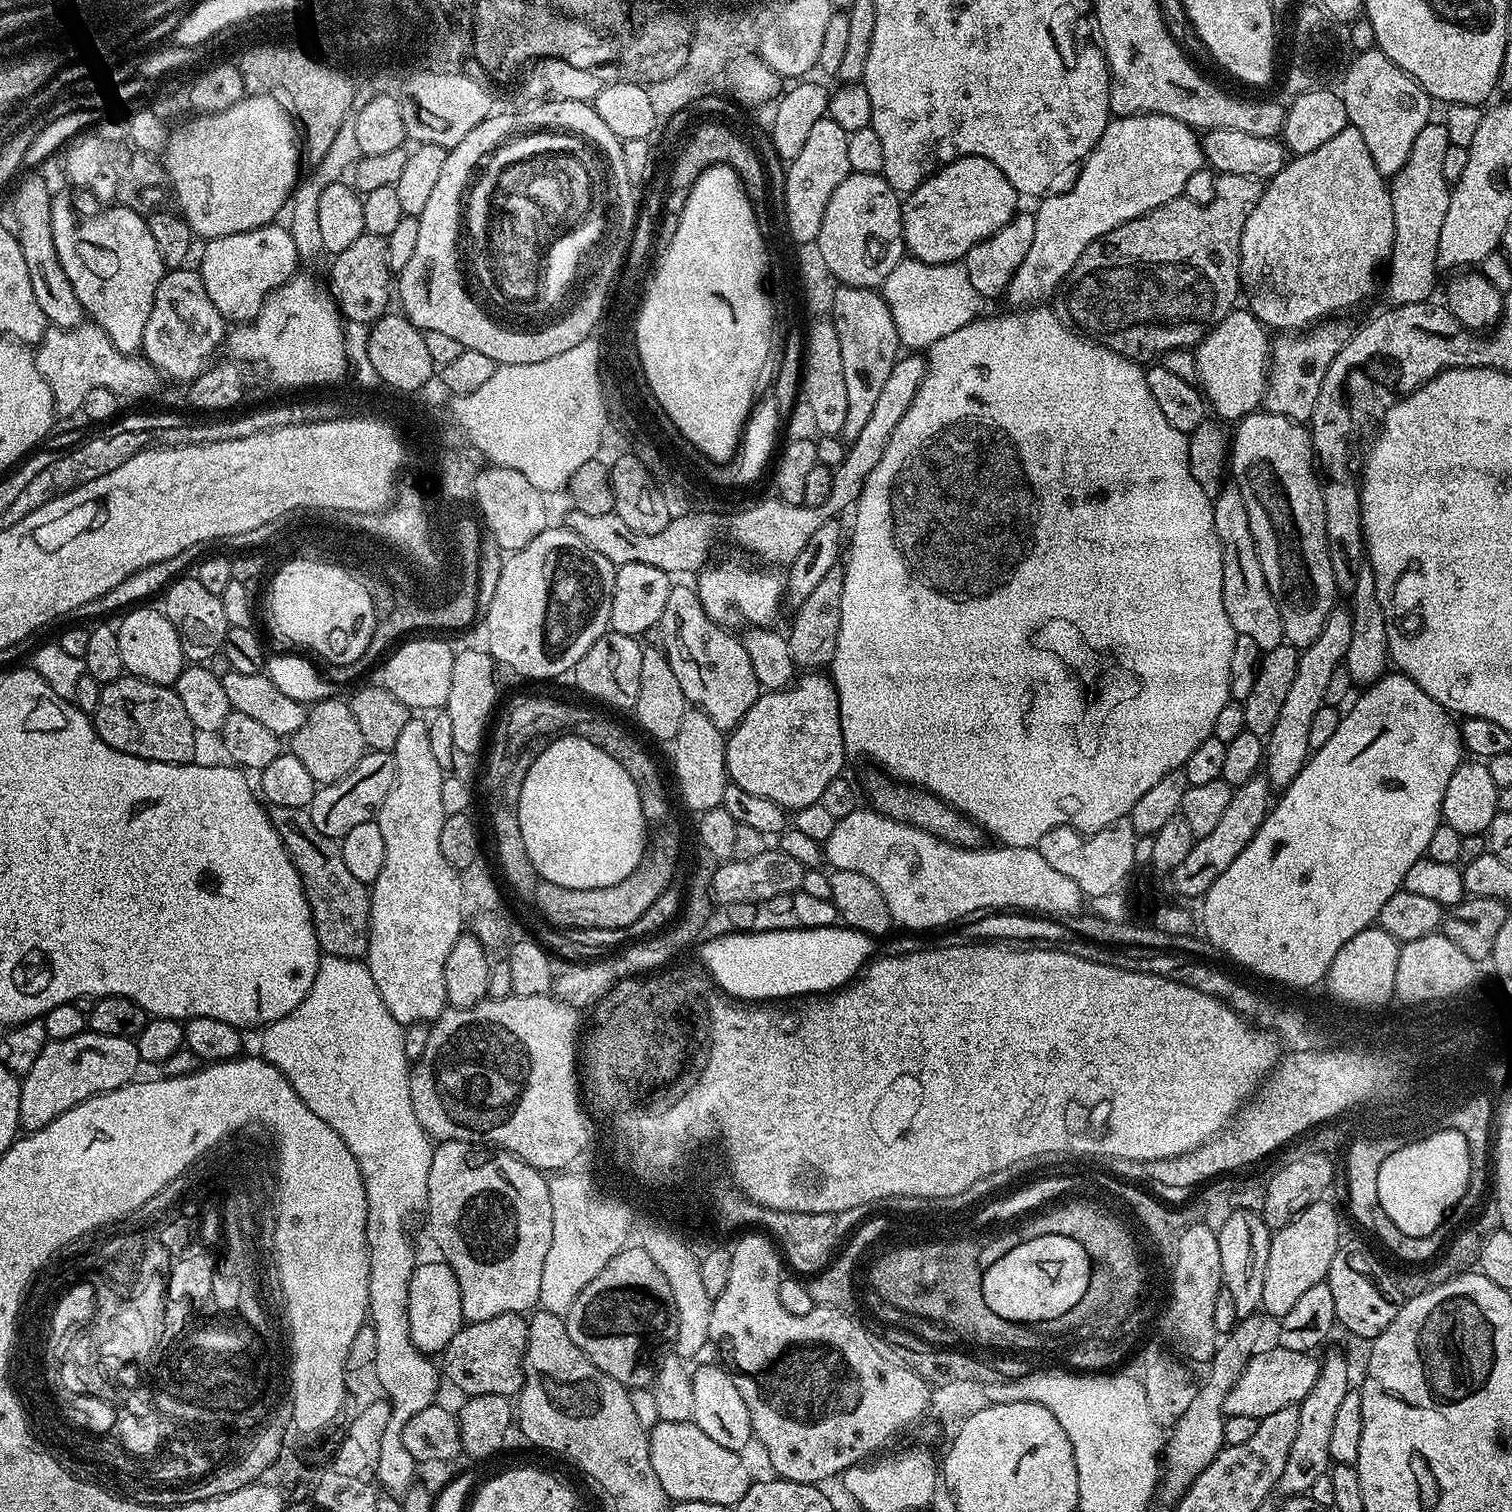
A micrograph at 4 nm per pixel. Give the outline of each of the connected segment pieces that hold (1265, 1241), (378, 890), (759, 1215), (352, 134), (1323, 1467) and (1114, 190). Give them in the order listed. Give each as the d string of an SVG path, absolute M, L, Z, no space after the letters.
M1238 1209L1230 1214L1226 1224L1217 1233L1218 1254L1222 1254L1222 1288L1234 1298L1237 1317L1255 1316L1262 1308L1262 1282L1266 1279L1266 1262L1270 1258L1272 1232L1259 1211Z
M409 718L406 722L406 727L402 730L402 734L398 734L398 742L394 749L396 781L394 786L390 786L390 794L386 794L386 802L382 802L380 811L375 817L376 825L382 830L382 842L386 842L386 858L382 862L382 870L378 874L378 878L370 886L372 905L370 906L370 918L368 919L368 955L366 963L370 970L370 978L374 978L374 986L378 986L378 994L382 994L382 1002L386 1002L386 1010L390 1010L390 1014L394 1014L394 1018L402 1026L413 1024L416 1021L434 1022L444 1013L444 1009L449 1007L449 1002L446 998L446 974L444 973L444 967L446 966L446 958L450 954L450 950L454 950L454 942L458 942L458 938L465 931L464 922L466 922L466 915L462 908L460 873L457 869L450 866L450 862L446 862L446 858L442 858L442 845L438 843L442 839L442 822L445 818L442 810L442 782L446 772L445 769L438 766L434 754L430 751L430 730L428 726L429 721L427 719L416 720L416 718Z
M751 1200L748 1204L740 1204L740 1216L744 1216L746 1226L756 1230L763 1230L778 1245L783 1259L793 1268L793 1273L815 1274L823 1272L832 1263L838 1249L860 1227L865 1220L873 1215L871 1204L854 1206L850 1210L841 1212L827 1212L826 1214L806 1214L805 1212L787 1212L774 1210Z
M345 122L342 126L338 126L338 135L334 137L334 142L330 146L330 150L326 150L326 158L322 158L320 164L315 165L313 176L305 175L303 179L296 185L296 189L292 192L290 203L286 208L286 227L290 238L294 238L294 246L298 250L301 258L308 256L321 255L324 252L322 246L322 233L318 227L318 202L322 199L322 190L326 190L326 186L343 181L344 176L353 171L356 167L356 161L361 157L358 150L358 141L354 126L351 122Z
M1329 1347L1328 1353L1320 1360L1320 1373L1314 1382L1314 1390L1306 1394L1299 1404L1298 1435L1290 1445L1290 1455L1286 1457L1286 1470L1282 1470L1282 1478L1278 1478L1274 1492L1280 1498L1302 1496L1311 1493L1314 1482L1327 1476L1332 1459L1330 1458L1330 1433L1334 1426L1334 1417L1342 1403L1342 1398L1350 1390L1348 1384L1348 1360L1338 1349Z
M1146 112L1142 116L1117 116L1109 119L1106 130L1102 134L1102 138L1098 138L1098 142L1092 148L1092 153L1084 157L1082 163L1079 165L1078 171L1080 173L1076 176L1076 185L1073 188L1068 188L1065 192L1060 192L1057 196L1048 194L1039 201L1040 204L1034 208L1035 222L1034 222L1034 240L1030 245L1030 251L1026 253L1026 258L1022 259L1022 264L1018 266L1017 272L1014 274L1012 281L1007 286L1006 297L1013 309L1023 310L1029 306L1039 305L1041 302L1053 295L1059 289L1060 283L1066 278L1066 274L1070 274L1070 270L1078 262L1078 258L1082 258L1082 254L1086 250L1086 246L1090 246L1098 238L1102 238L1110 230L1114 230L1118 226L1122 226L1126 222L1130 222L1134 218L1138 218L1142 214L1146 214L1150 210L1154 210L1158 206L1162 206L1166 202L1183 197L1184 187L1186 181L1190 178L1190 174L1198 174L1200 168L1205 167L1206 161L1204 159L1204 146L1201 137L1197 135L1191 126L1183 124L1178 118L1170 118L1162 114L1154 114L1153 112Z

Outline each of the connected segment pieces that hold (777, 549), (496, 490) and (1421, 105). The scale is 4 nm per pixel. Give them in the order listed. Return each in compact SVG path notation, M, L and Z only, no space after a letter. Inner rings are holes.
M904 354L897 359L886 386L879 392L878 402L867 419L862 434L847 445L844 461L832 473L830 494L820 507L806 507L804 504L790 504L777 496L770 496L754 504L746 510L730 515L726 520L726 530L729 536L746 551L762 559L770 566L787 566L802 552L810 537L824 526L826 522L843 517L843 512L853 507L856 499L866 486L866 478L870 478L874 466L878 466L878 458L886 450L890 442L890 434L898 426L902 414L914 402L914 394L920 388L920 383L926 371L926 360L920 354Z
M488 466L478 474L474 504L480 507L479 519L487 535L489 532L496 539L497 546L511 554L534 542L534 538L538 538L538 534L549 527L545 511L542 510L543 496L544 493L527 480L526 474L518 474L518 470L509 468Z
M1379 50L1353 55L1338 91L1344 99L1348 123L1362 134L1374 166L1378 166L1386 178L1396 176L1398 170L1406 166L1410 150L1414 150L1414 138L1418 138L1422 126L1430 123L1432 97Z

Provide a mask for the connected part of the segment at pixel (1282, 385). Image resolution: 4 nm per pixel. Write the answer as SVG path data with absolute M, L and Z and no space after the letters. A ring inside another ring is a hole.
M1329 318L1305 331L1303 334L1280 334L1271 341L1270 359L1268 362L1268 391L1264 394L1263 407L1269 412L1285 416L1297 422L1311 421L1314 414L1314 401L1318 398L1318 390L1322 390L1322 378L1326 378L1326 370L1330 370L1330 362L1342 350L1342 346L1352 336L1353 325L1348 325L1344 318Z

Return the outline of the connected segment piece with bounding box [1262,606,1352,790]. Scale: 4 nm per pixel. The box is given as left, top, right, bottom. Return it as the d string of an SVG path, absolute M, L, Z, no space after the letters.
M1337 606L1333 608L1330 618L1326 618L1326 626L1322 626L1322 634L1314 638L1314 642L1309 648L1300 652L1298 670L1294 670L1294 686L1290 686L1286 698L1282 701L1282 710L1278 713L1278 722L1274 722L1274 730L1266 738L1266 751L1262 765L1263 775L1268 777L1268 783L1273 789L1283 790L1294 782L1296 775L1304 769L1304 764L1310 755L1310 722L1314 722L1314 714L1325 707L1326 682L1330 682L1330 674L1334 674L1336 668L1344 663L1346 650L1350 650L1350 630L1352 629L1352 613L1347 607Z

